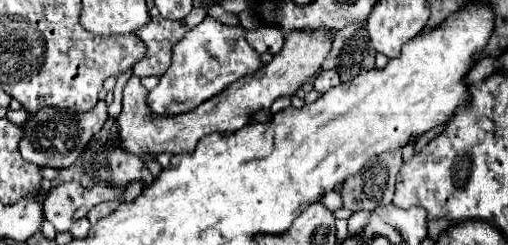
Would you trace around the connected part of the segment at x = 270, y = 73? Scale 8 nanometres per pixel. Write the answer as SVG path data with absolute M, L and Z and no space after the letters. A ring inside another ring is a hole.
M295 31L289 39L285 39L281 53L277 53L271 63L267 63L265 67L261 67L259 71L255 71L251 75L245 75L245 77L233 81L225 91L207 99L205 103L201 103L193 111L181 113L181 115L169 115L169 117L155 115L147 107L148 91L141 85L141 79L137 75L131 75L131 79L127 81L127 85L123 89L123 111L117 117L117 123L121 129L121 143L127 151L131 151L133 155L139 155L147 163L151 175L156 178L162 171L161 165L157 161L149 161L147 153L155 153L155 155L159 155L159 153L171 153L171 155L193 153L197 143L205 135L235 133L237 129L251 123L255 113L267 111L277 97L295 95L295 91L305 81L313 79L313 75L317 75L317 71L321 69L321 63L327 57L329 49L331 49L331 39L327 39L325 35Z

